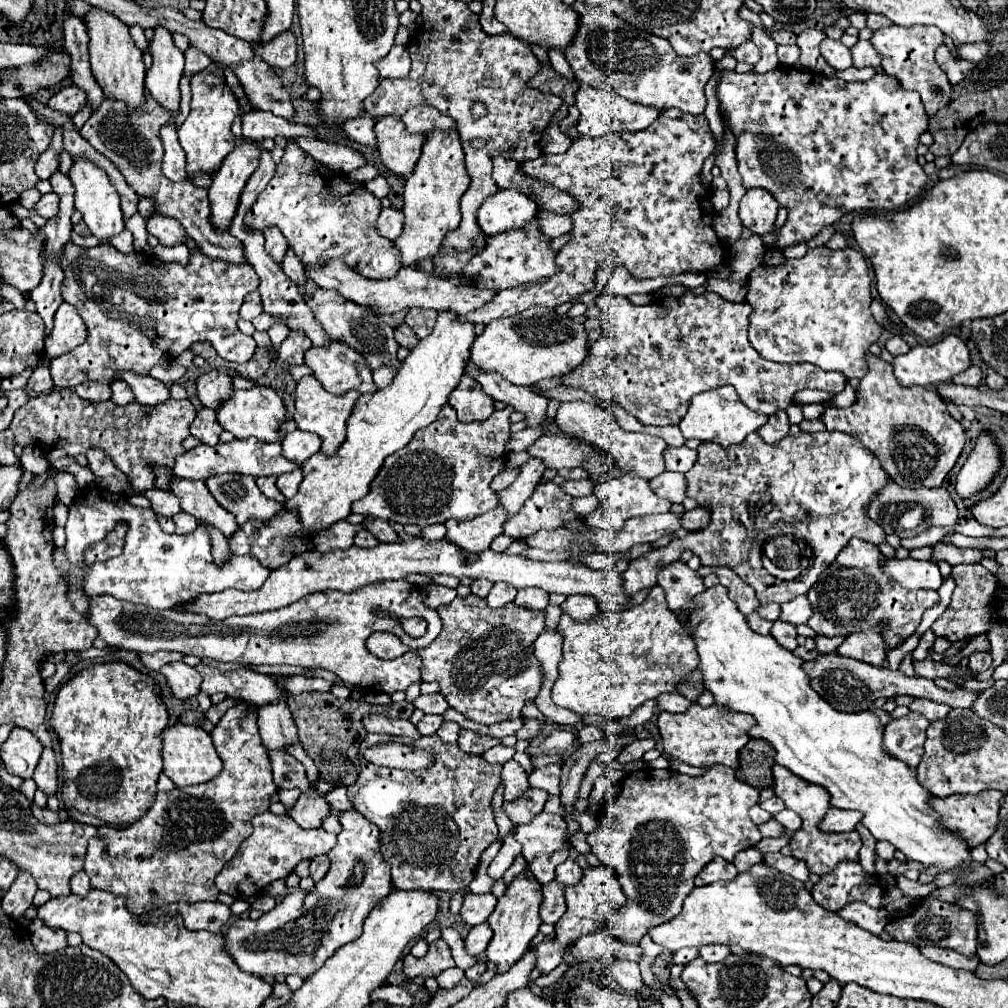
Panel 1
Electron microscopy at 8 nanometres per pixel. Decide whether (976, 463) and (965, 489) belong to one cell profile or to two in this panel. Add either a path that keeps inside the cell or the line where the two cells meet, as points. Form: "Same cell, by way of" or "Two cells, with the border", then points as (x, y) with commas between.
Same cell, by way of (973, 476)

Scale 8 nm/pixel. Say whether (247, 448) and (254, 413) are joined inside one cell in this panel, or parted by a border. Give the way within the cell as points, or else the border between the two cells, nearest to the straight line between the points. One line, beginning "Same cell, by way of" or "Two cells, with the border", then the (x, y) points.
Two cells, with the border (236, 439), (242, 440), (249, 439), (250, 437), (255, 437), (256, 439), (258, 439), (258, 441), (263, 442), (281, 442)

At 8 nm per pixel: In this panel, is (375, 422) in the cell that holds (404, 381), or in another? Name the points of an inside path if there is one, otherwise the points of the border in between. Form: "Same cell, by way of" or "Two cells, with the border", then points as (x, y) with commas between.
Same cell, by way of (399, 407)

